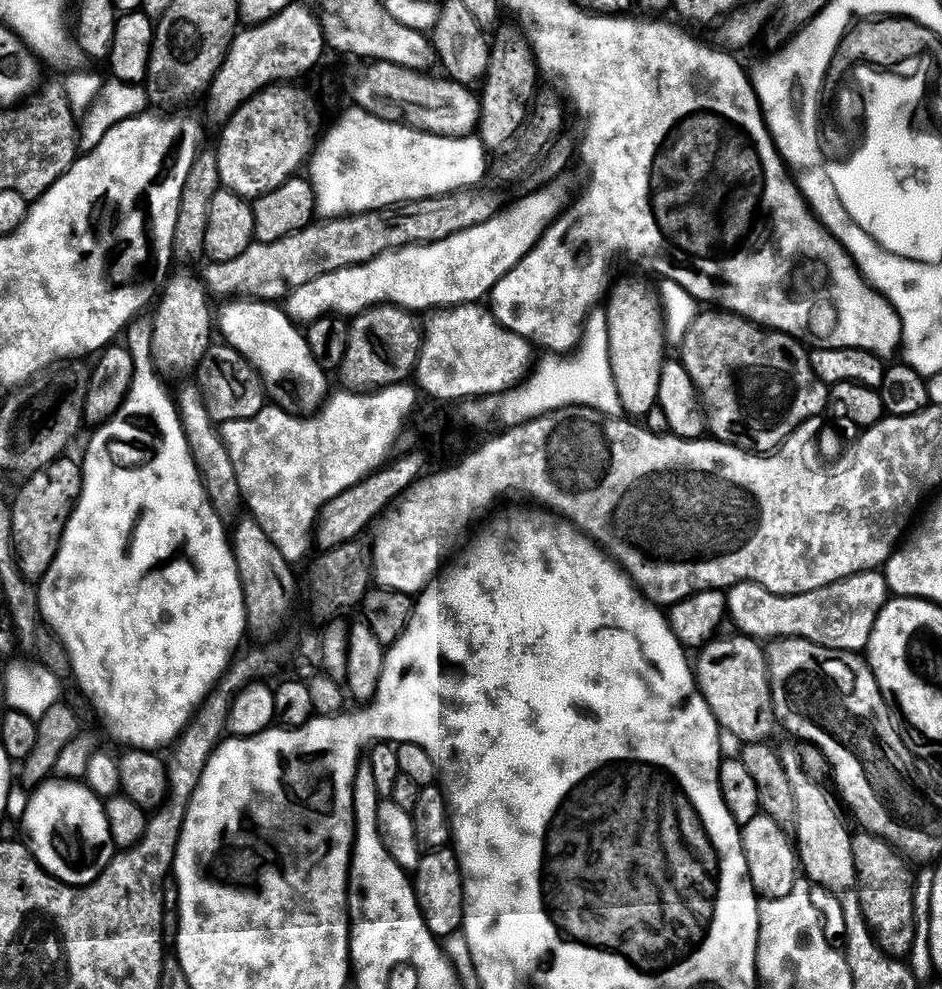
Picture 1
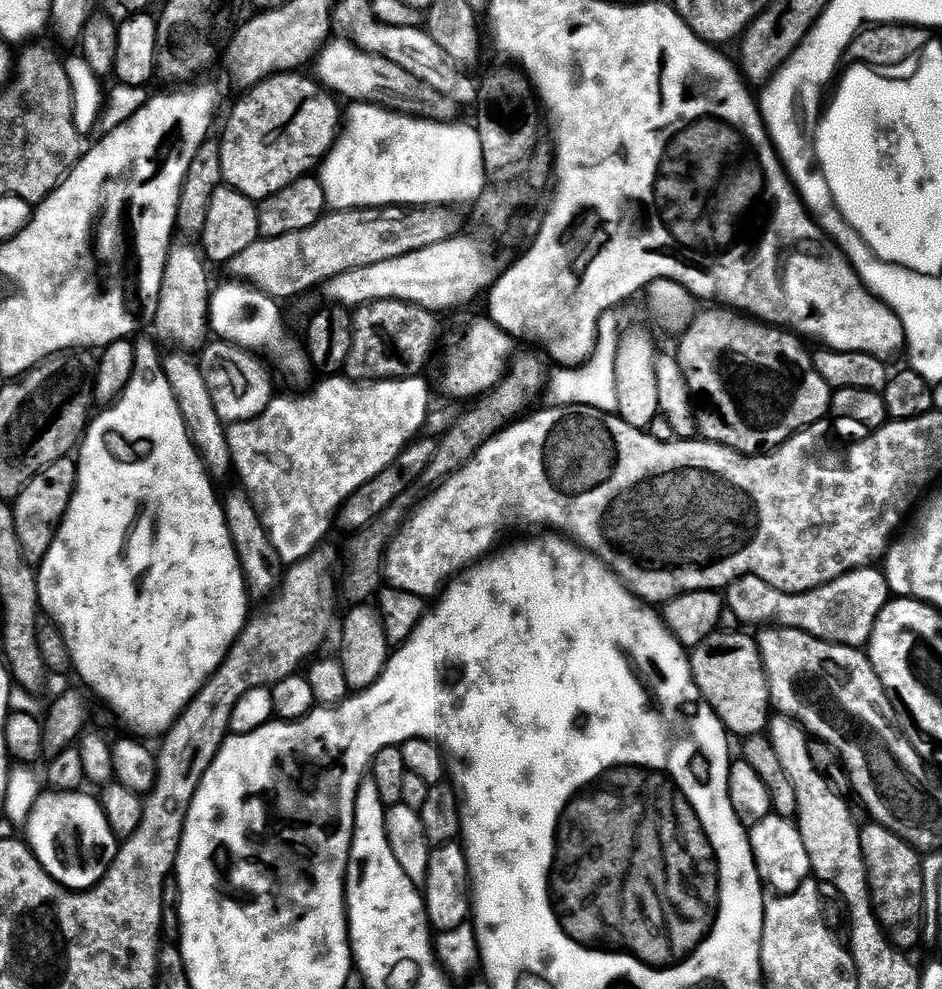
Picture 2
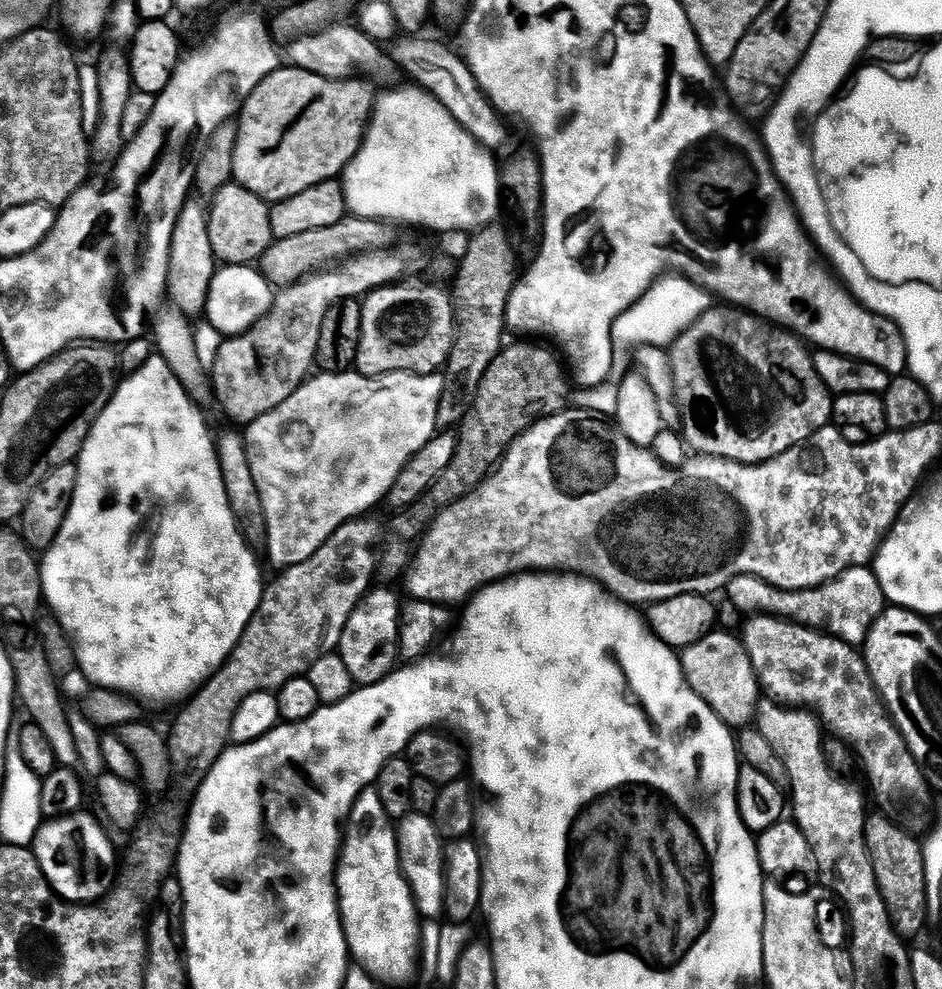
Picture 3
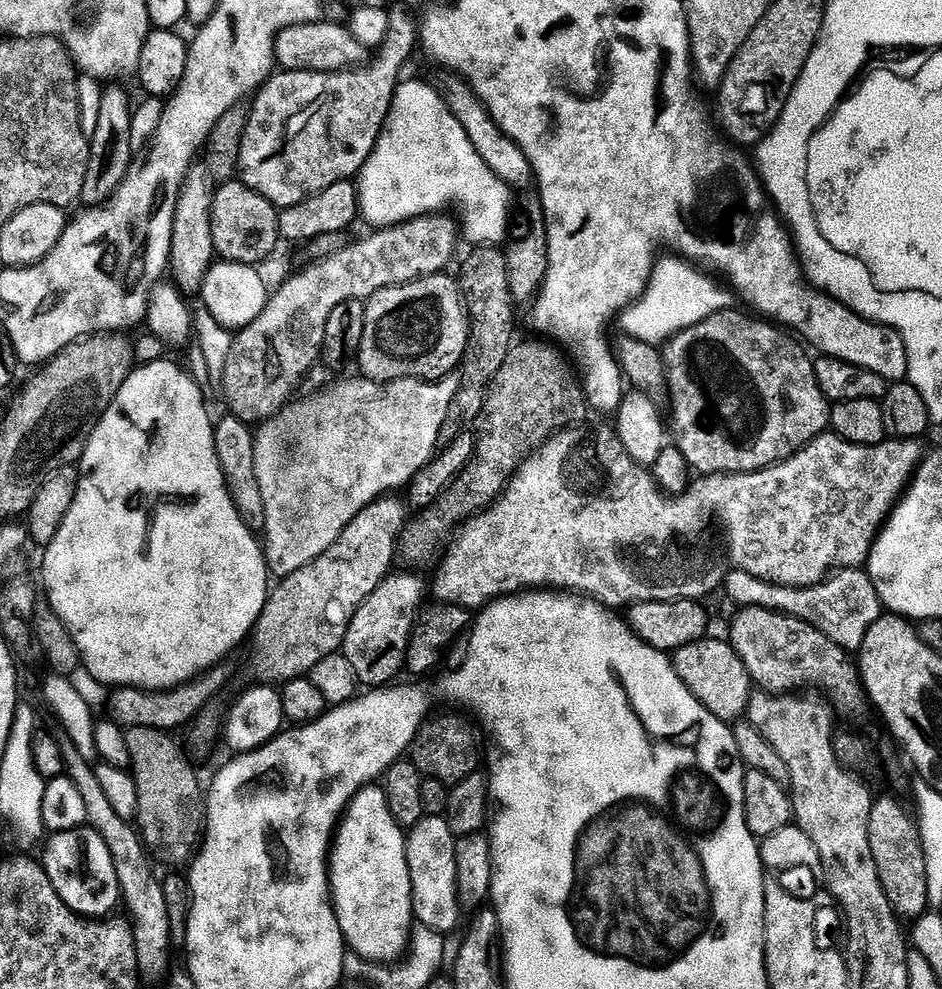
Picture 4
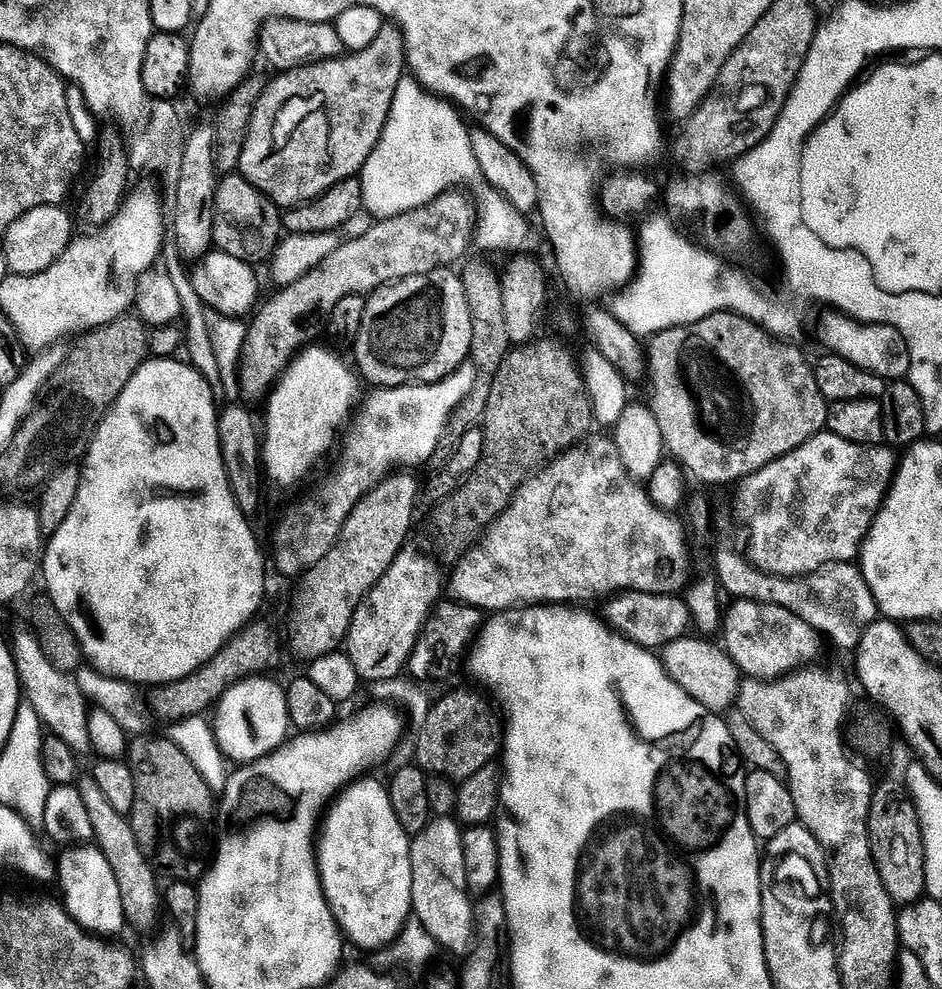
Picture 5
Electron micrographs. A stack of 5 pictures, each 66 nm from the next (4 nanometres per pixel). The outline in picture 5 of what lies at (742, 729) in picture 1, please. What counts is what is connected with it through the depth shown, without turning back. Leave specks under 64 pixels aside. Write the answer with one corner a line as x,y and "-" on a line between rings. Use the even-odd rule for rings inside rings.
685,638
672,642
662,649
662,659
668,676
678,686
682,686
682,690
686,690
686,694
690,694
694,702
706,706
708,712
731,713
737,707
740,698
740,667
728,657
727,651
719,643
711,644
708,641
711,639
708,638
692,639

